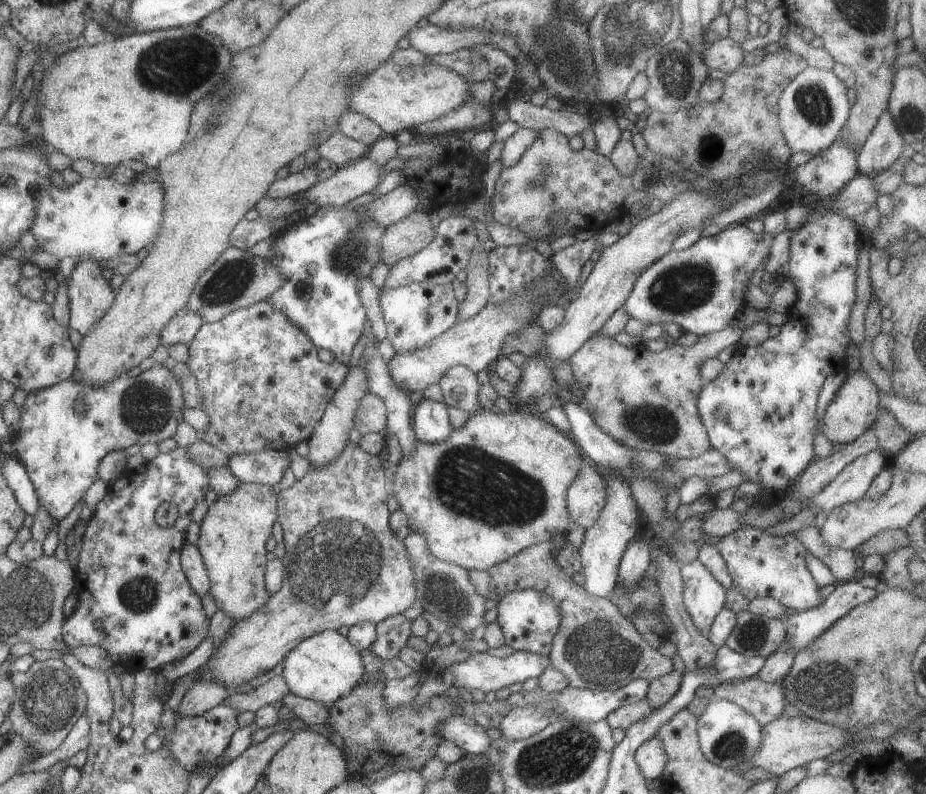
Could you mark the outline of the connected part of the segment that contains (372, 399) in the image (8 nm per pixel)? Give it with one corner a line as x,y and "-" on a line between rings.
365,393
359,400
355,418
354,428
361,435
367,433
384,433
386,430
386,408
383,400
374,393

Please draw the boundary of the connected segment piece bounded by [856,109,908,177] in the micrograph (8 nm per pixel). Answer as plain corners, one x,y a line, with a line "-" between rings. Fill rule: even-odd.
889,110
881,112
871,134
856,154
858,172
868,177
889,168
899,155
908,152

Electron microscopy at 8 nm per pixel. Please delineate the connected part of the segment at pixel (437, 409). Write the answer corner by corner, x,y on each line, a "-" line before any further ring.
421,398
413,408
411,428
416,440
425,444
437,444
445,440
452,430
447,406
432,399

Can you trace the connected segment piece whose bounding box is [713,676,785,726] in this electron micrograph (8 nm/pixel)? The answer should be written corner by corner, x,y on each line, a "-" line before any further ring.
759,677
725,681
713,687
714,700
728,700
748,712
759,726
775,720
785,706
785,690
779,683
766,683

